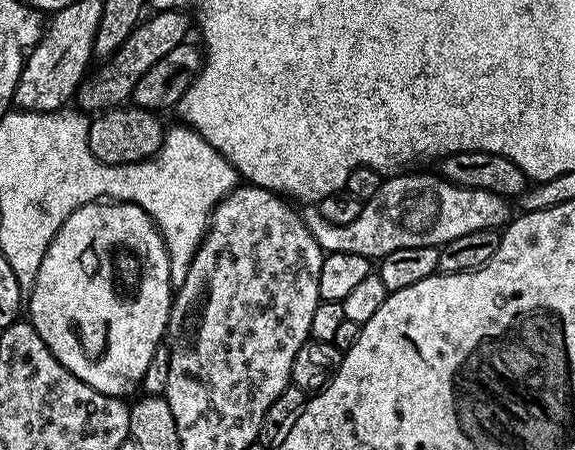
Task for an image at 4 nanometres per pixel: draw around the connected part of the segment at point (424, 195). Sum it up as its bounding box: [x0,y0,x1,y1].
[302,173,509,261]

